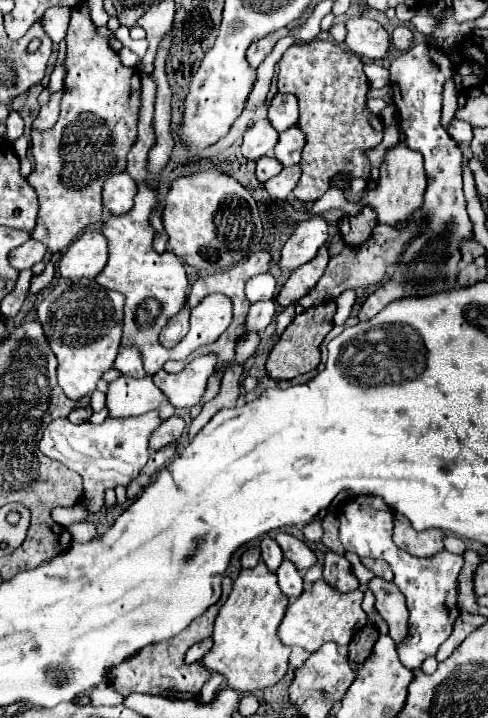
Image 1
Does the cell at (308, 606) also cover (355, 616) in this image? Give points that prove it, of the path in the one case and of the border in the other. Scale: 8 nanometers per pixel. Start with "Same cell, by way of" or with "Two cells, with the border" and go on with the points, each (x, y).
Same cell, by way of (331, 615)

